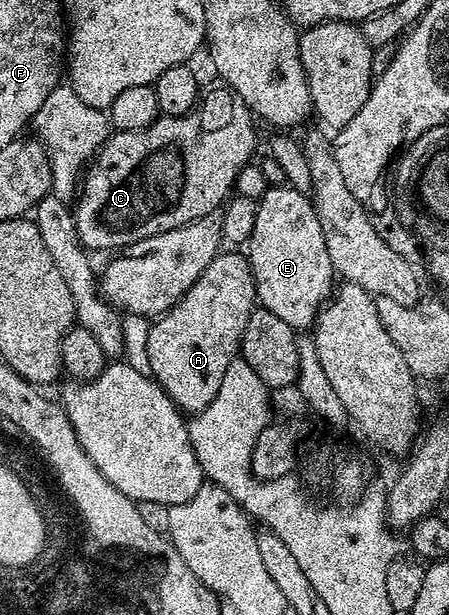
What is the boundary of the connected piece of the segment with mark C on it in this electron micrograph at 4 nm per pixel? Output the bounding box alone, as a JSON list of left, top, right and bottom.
[72,83,258,251]

